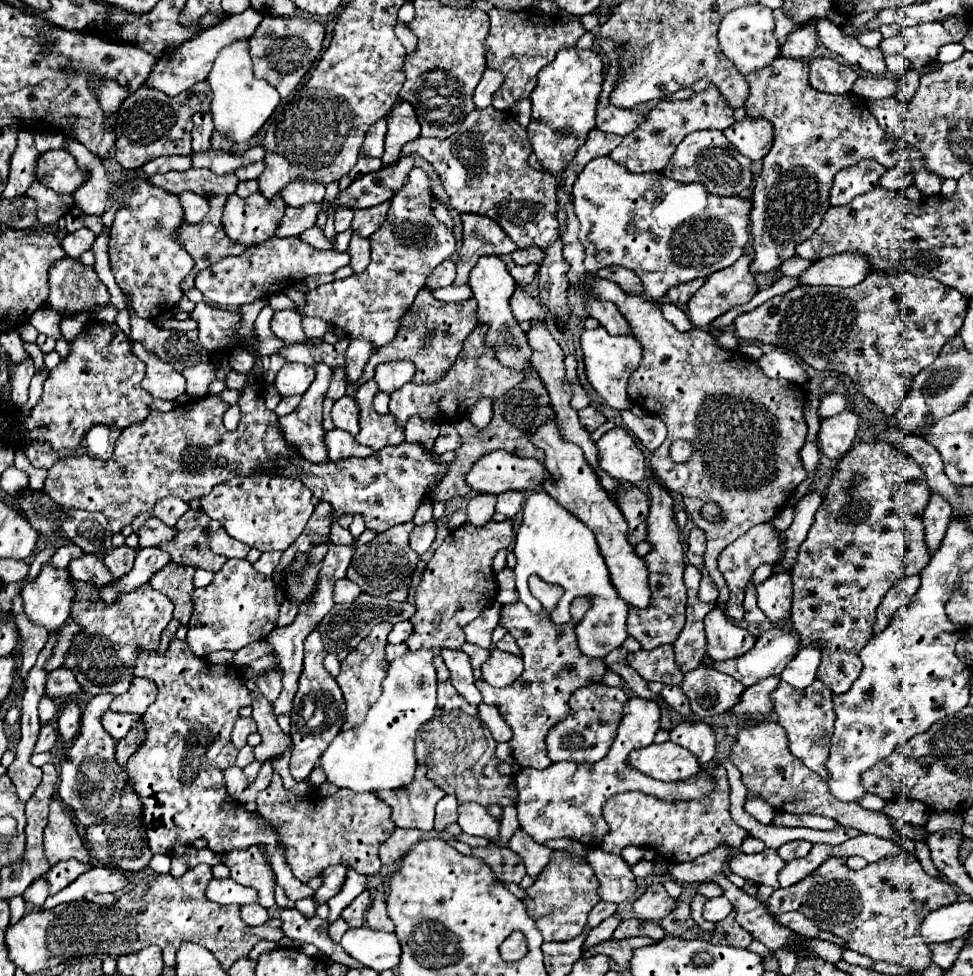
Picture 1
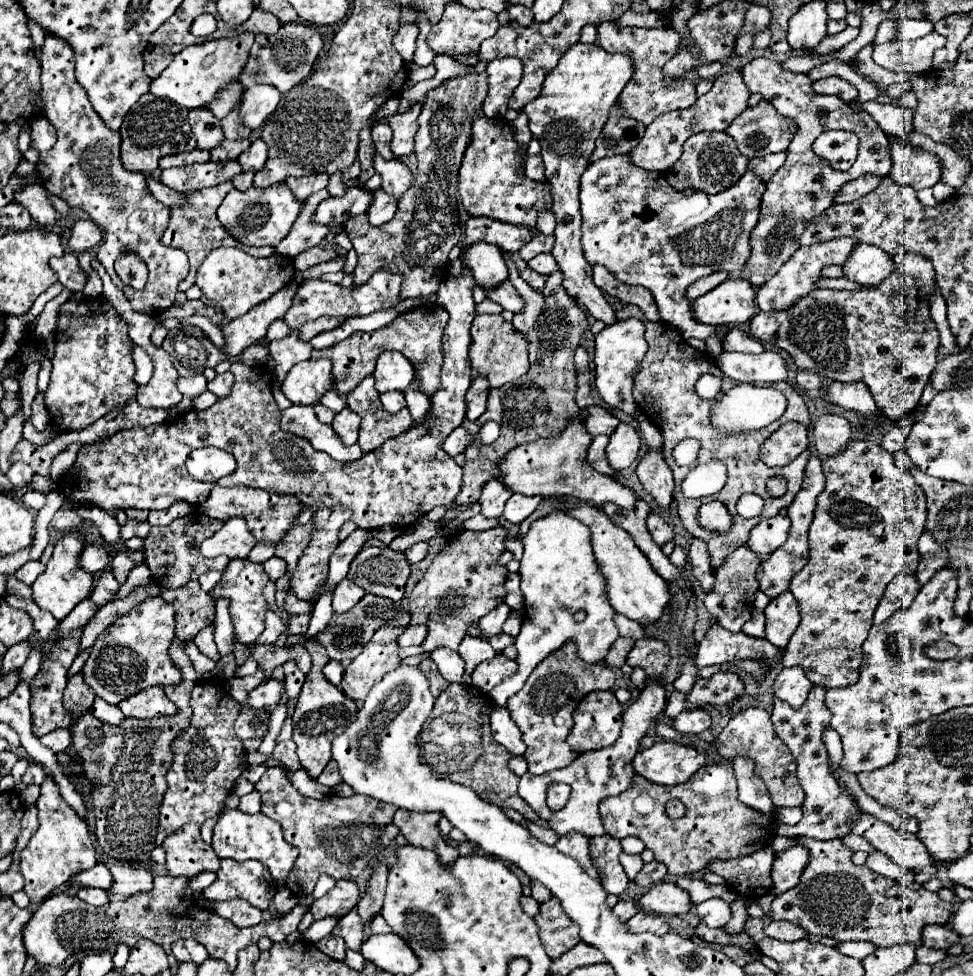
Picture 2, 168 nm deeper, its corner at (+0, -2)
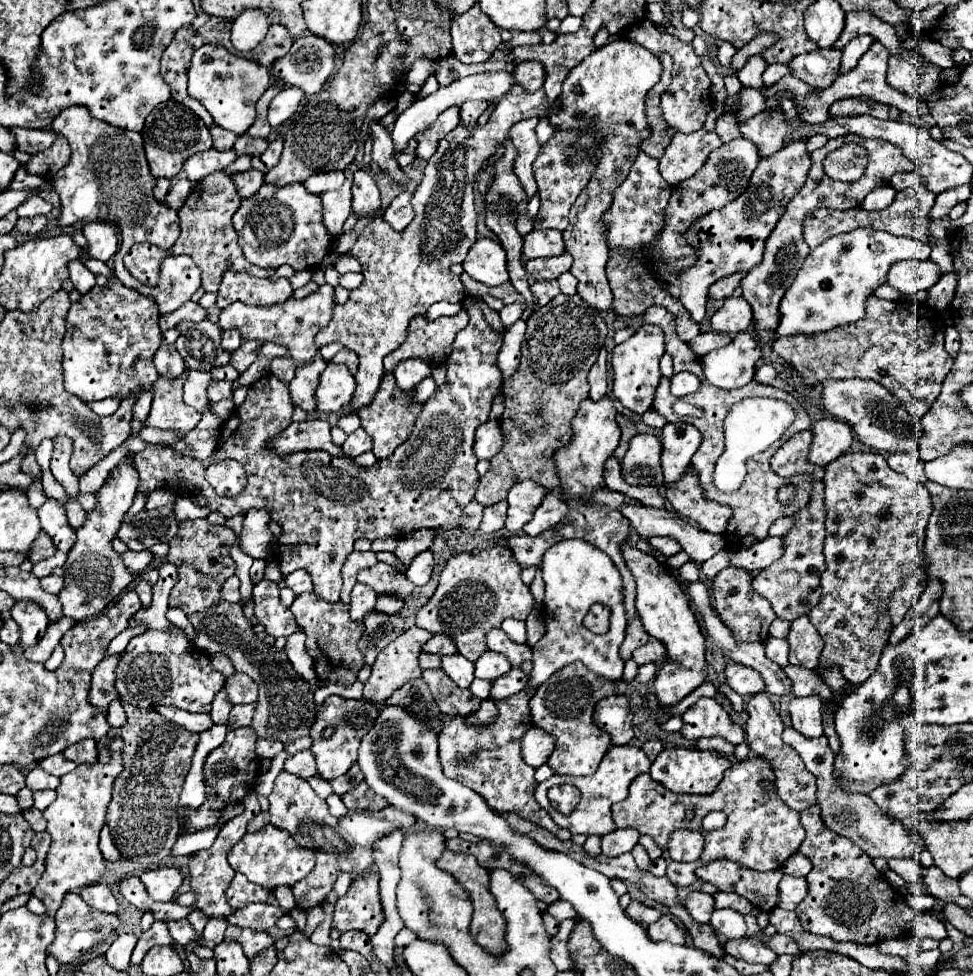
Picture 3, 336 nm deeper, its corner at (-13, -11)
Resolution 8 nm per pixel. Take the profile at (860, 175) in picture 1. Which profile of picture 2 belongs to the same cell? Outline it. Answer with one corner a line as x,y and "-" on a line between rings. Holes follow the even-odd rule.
864,174
852,182
846,182
838,192
836,192
836,198
834,198
834,204
844,204
844,202
854,202
862,196
866,196
868,192
872,192
878,184
882,182
880,176
874,176
874,174

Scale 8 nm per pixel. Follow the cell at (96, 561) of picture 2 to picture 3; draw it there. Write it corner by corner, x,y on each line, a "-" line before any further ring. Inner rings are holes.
145,549
145,551
141,551
141,553
135,553
135,551
127,551
127,553
123,553
121,555
123,557
123,561
125,561
125,565
135,573
143,573
143,571
147,571
149,567
151,567
151,563
155,561
155,555
149,551
149,549

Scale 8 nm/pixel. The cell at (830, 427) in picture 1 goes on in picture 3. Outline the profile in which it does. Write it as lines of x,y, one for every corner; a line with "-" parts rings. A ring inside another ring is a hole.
819,419
813,423
813,441
807,461
815,465
829,465
833,459
847,453
853,443
853,431
847,423
837,419

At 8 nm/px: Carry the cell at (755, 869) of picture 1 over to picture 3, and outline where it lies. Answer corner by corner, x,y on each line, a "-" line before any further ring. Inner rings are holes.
715,859
715,863
707,863
705,867
699,867
697,869
697,877
705,883
711,883
715,885
719,891
733,891
733,893
739,893
741,897
745,897
747,901
751,901
755,907
759,907
761,911
771,911
775,905
777,905
777,899
779,899
779,881
783,877
783,871
781,869
773,869
773,871
753,871
753,869
747,869
747,867
741,867
739,863
733,863
729,859

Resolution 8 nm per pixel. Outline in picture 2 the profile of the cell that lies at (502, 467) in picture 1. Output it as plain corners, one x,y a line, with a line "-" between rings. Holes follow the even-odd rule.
582,422
568,424
566,430
560,434
560,438
548,438
538,440
532,444
522,444
514,450
510,450
504,460
496,464
500,470
500,482
508,486
510,492
520,492
526,496
564,496
576,498
584,502
592,502
596,506
604,502
614,502
620,508
634,508
636,492
632,492
628,486
616,482
610,476
604,476
588,466
586,462
586,450
592,442
592,436
586,432
586,426

